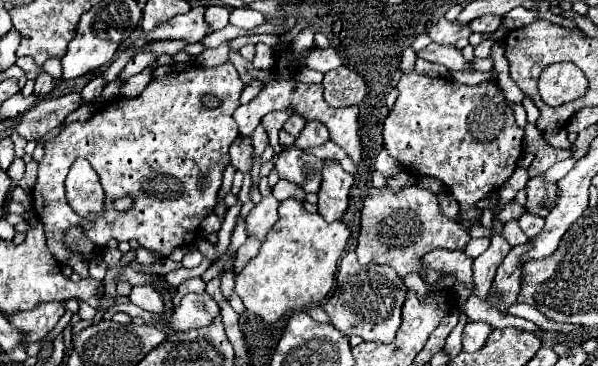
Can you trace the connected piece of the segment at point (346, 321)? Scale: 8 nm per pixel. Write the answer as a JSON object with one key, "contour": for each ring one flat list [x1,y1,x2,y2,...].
{"contour":[[349,251,337,271,335,291,321,305,331,317,331,325,343,335,359,335,365,341,389,343,395,337,397,327,401,325,401,305,405,301,405,285,401,277,389,265,359,265,357,255]]}

